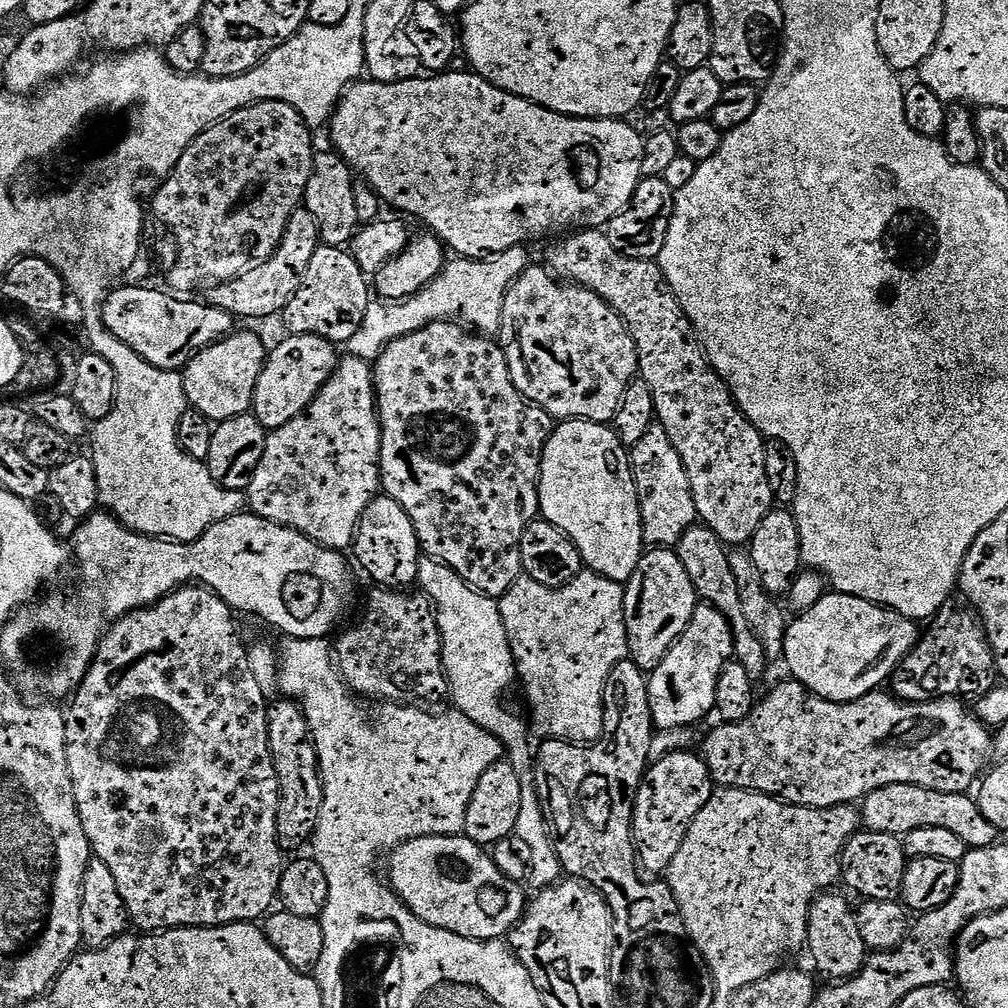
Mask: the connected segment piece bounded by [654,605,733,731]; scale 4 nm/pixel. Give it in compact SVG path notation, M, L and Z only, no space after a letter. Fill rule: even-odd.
M709 605L706 610L695 610L698 616L692 616L696 622L712 622L712 646L708 642L708 648L704 654L694 656L682 650L684 654L672 654L672 664L674 664L674 698L672 698L672 710L670 702L666 700L666 718L658 718L654 726L661 731L678 730L680 726L694 723L697 719L702 719L708 712L715 711L716 703L712 701L712 686L716 683L718 673L725 661L731 659L733 653L733 637L722 618L721 614L713 605Z

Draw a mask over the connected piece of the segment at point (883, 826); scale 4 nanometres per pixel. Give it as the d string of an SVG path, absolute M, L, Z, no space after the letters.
M890 784L863 797L862 804L864 820L868 823L865 825L873 832L907 834L913 828L945 828L958 834L969 849L990 847L998 840L997 828L976 807L975 799L962 792L936 792L932 788L919 788L917 784Z

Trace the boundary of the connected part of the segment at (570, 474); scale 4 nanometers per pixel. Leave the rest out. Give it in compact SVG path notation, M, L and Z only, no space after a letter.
M565 420L552 432L540 456L539 515L568 539L584 559L583 567L608 580L627 585L644 544L640 506L631 491L620 489L622 460L616 457L616 436L608 424Z

